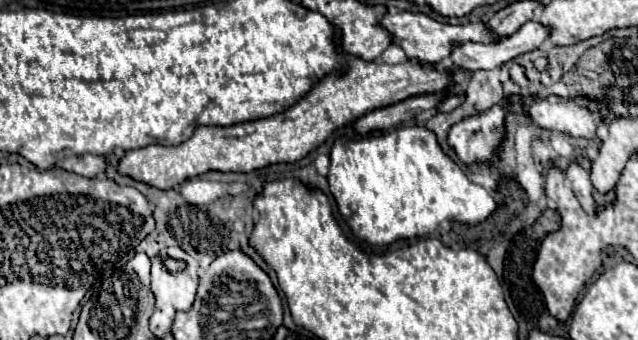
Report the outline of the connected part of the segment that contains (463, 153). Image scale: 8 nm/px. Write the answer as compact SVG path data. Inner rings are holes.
M510 102L496 104L488 112L466 118L450 128L448 142L462 162L472 164L492 160L504 138L502 120L508 106Z

